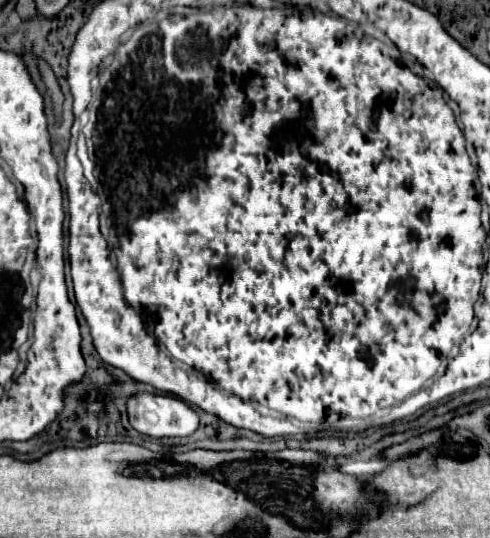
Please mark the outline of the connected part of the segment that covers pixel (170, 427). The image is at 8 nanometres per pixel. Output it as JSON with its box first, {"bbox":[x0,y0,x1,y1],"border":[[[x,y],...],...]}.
{"bbox":[127,393,199,439],"border":[[[135,393],[127,399],[129,423],[135,431],[163,439],[187,437],[199,427],[197,413],[181,399],[153,393]]]}

